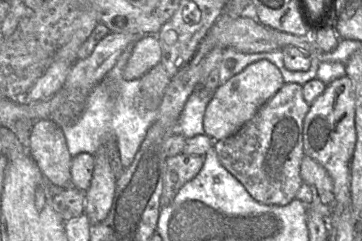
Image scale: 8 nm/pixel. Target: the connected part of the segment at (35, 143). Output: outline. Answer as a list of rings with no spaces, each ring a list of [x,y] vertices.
[[[38,120],[27,139],[27,151],[50,184],[71,185],[71,160],[62,129],[50,120]]]

